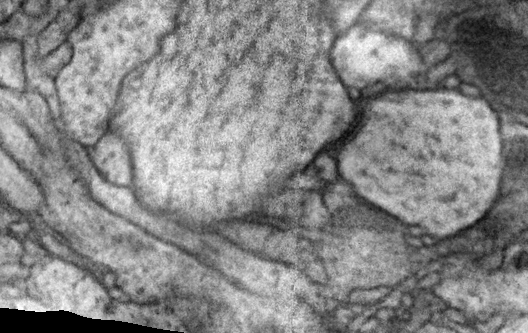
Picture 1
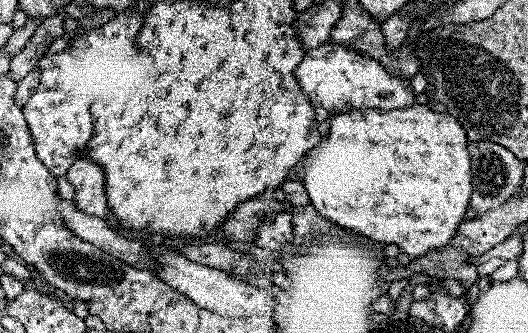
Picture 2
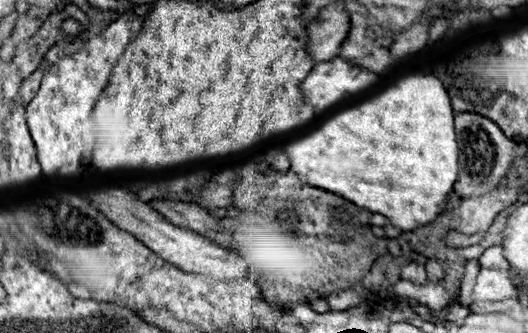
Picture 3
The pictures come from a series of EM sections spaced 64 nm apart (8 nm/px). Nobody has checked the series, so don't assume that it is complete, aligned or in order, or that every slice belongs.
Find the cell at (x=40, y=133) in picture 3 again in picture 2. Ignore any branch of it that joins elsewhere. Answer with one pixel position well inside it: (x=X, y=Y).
(x=60, y=115)

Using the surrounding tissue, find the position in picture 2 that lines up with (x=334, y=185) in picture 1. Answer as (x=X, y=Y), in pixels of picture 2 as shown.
(x=305, y=207)

